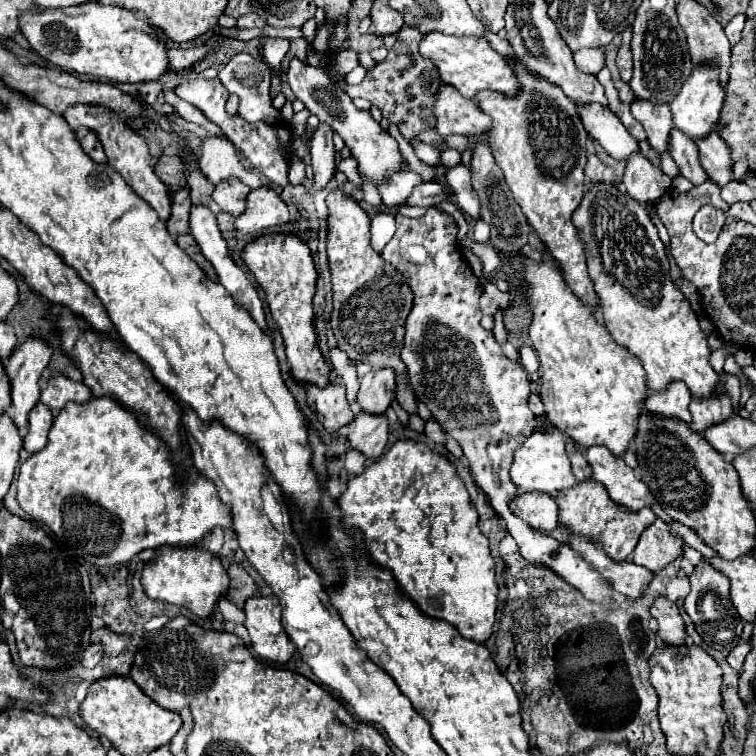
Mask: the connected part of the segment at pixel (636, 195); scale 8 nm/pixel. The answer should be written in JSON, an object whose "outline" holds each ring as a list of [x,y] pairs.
{"outline":[[[632,154],[626,160],[626,170],[622,184],[626,192],[640,204],[656,204],[662,194],[670,188],[670,176],[666,176],[658,166],[654,166],[646,156]]]}

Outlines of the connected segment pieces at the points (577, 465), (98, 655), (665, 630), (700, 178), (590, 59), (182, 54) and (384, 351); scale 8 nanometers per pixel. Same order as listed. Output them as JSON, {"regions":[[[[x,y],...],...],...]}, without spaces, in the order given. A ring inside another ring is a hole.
{"regions":[[[[570,440],[566,442],[566,454],[568,454],[570,462],[572,462],[574,476],[576,476],[578,480],[586,480],[586,478],[590,478],[590,466],[588,466],[586,458],[582,456],[582,452],[578,452],[578,448],[574,446],[574,442],[570,442]]],[[[96,642],[96,644],[90,644],[84,652],[84,658],[82,658],[82,664],[86,668],[94,668],[100,660],[102,660],[102,654],[104,654],[104,644],[102,642]]],[[[658,596],[654,600],[654,606],[650,606],[650,614],[658,620],[658,636],[670,644],[670,646],[680,646],[686,638],[684,632],[684,622],[678,612],[678,606],[670,602],[664,596]]],[[[670,130],[670,154],[680,168],[680,174],[688,178],[694,186],[706,182],[706,170],[698,162],[698,148],[692,138],[682,136],[682,130]]],[[[586,48],[586,50],[576,50],[574,52],[574,62],[578,70],[586,74],[598,74],[600,68],[604,66],[604,50],[602,48]]],[[[170,48],[168,50],[168,70],[180,72],[192,68],[196,62],[206,58],[206,48]]],[[[334,188],[326,196],[328,206],[328,236],[326,252],[332,272],[332,292],[334,292],[334,310],[330,326],[338,340],[338,348],[348,354],[352,362],[366,362],[372,370],[360,380],[360,392],[356,402],[362,412],[384,414],[384,410],[394,400],[394,390],[400,406],[408,412],[416,412],[416,398],[408,382],[406,366],[400,360],[400,350],[404,346],[404,322],[412,308],[412,292],[402,274],[384,262],[378,252],[370,246],[370,218],[358,206],[354,198]],[[396,372],[396,384],[394,384]]]]}

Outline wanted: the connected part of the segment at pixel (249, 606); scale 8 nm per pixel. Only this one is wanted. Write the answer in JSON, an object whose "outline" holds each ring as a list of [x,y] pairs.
{"outline":[[[252,596],[246,600],[246,630],[254,654],[268,664],[286,664],[296,646],[280,622],[280,602],[276,596]]]}

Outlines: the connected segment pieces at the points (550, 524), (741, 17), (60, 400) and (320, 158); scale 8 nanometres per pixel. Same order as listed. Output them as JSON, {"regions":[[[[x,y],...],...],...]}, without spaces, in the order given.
{"regions":[[[[524,492],[510,500],[510,510],[542,532],[552,532],[558,526],[558,506],[550,494]]],[[[736,14],[728,24],[726,24],[726,36],[730,40],[730,44],[736,44],[740,40],[740,32],[744,28],[744,20],[746,20],[746,14]]],[[[52,376],[48,380],[48,388],[42,392],[40,402],[44,402],[50,410],[60,410],[66,402],[86,402],[92,394],[82,382],[72,382],[66,376]]],[[[318,124],[318,128],[312,134],[312,168],[314,168],[314,190],[322,190],[336,172],[334,162],[334,132],[326,124]]]]}

